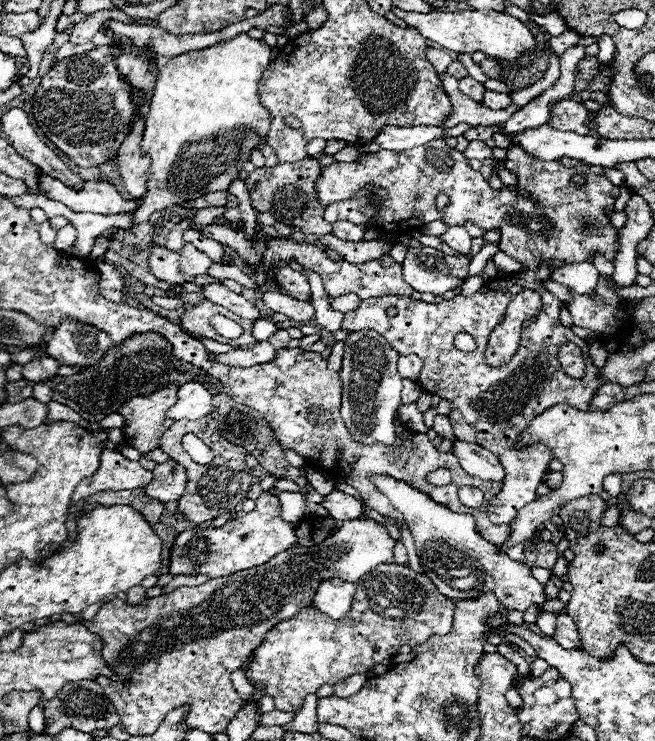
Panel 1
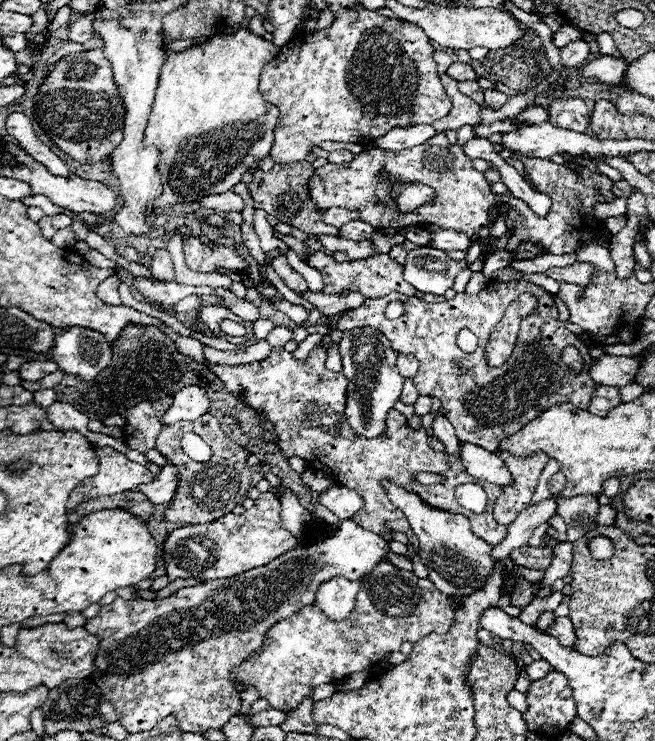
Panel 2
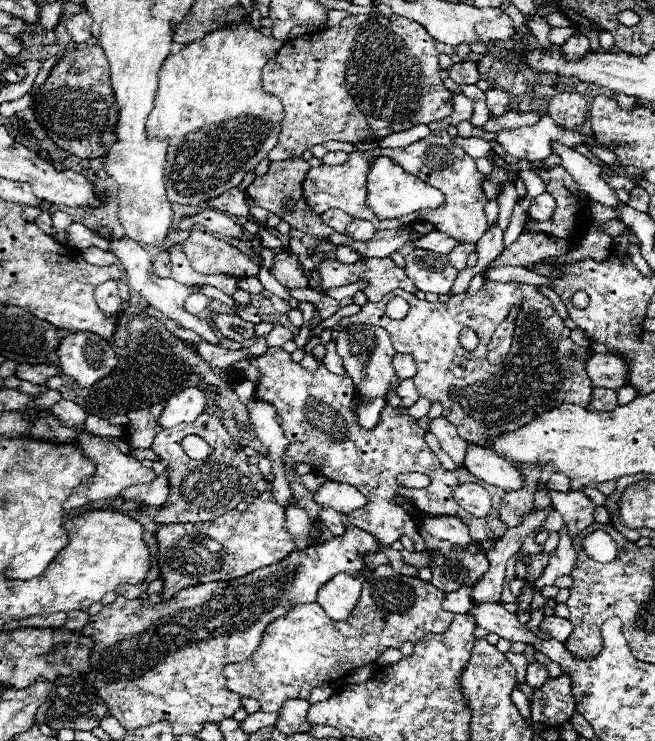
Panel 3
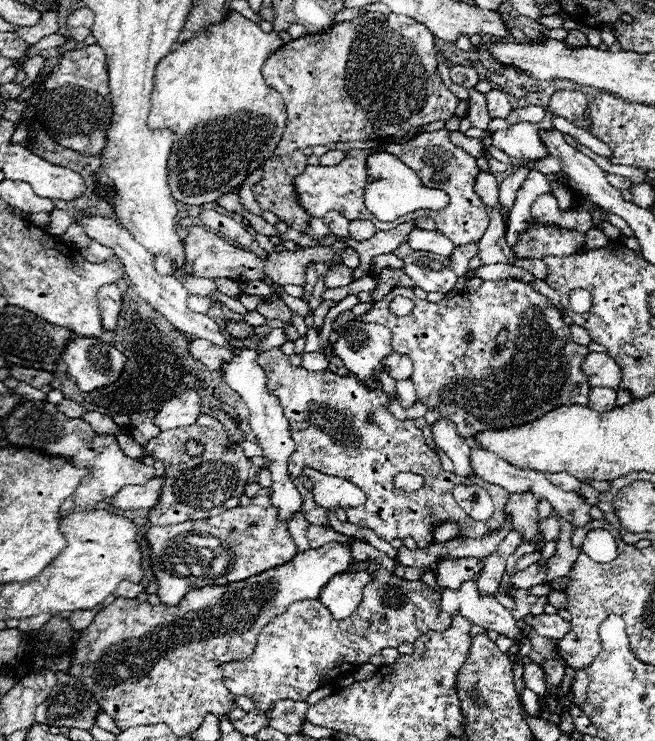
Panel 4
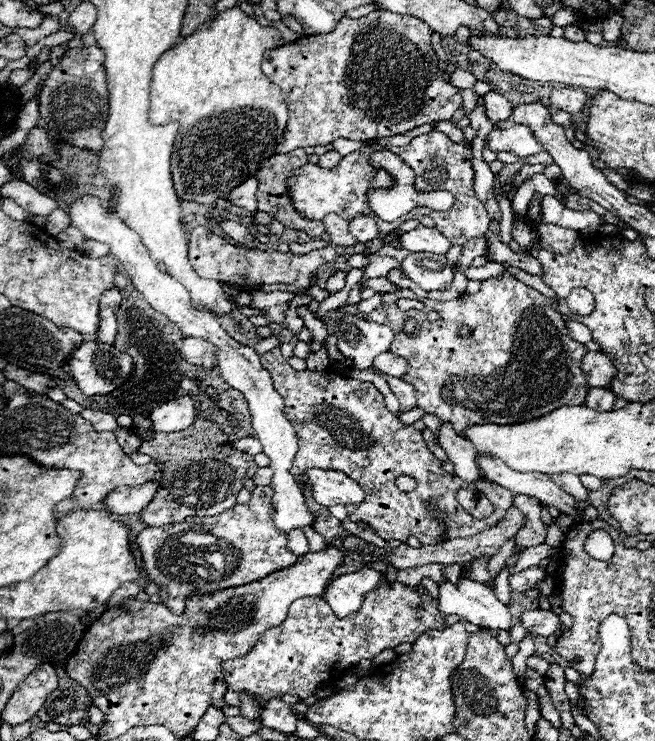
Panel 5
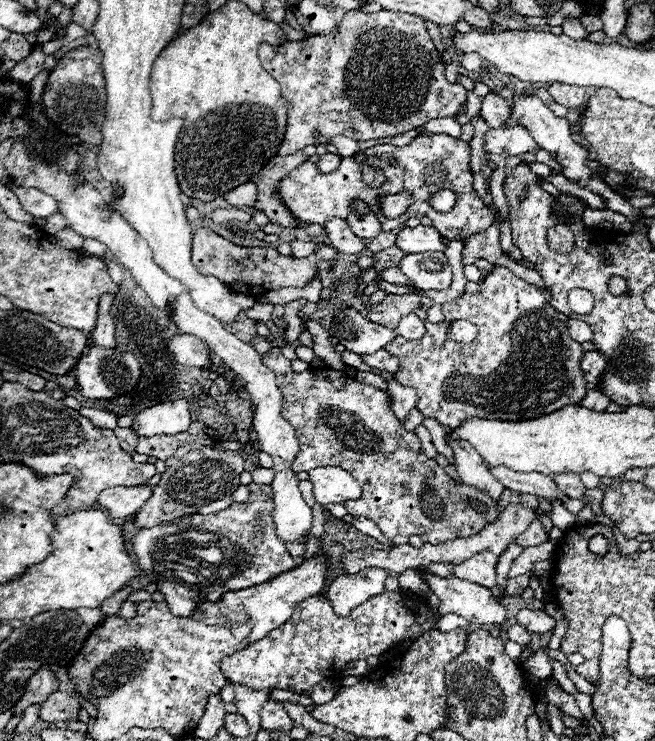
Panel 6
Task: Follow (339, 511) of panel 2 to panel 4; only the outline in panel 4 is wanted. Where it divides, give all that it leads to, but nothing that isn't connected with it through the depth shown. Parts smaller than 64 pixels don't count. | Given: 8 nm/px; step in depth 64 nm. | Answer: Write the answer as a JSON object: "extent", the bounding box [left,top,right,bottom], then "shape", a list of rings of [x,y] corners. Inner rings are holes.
{"extent":[303,467,366,508],"shape":[[[310,467],[303,469],[303,475],[312,478],[314,500],[324,508],[352,508],[366,502],[366,494],[348,480],[322,474]]]}

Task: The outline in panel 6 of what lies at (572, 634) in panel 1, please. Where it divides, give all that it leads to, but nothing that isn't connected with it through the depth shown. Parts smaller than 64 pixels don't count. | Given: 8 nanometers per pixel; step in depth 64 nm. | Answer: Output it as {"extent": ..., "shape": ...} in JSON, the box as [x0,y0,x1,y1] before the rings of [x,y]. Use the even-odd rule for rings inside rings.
{"extent":[516,610,556,634],"shape":[[[520,610],[516,620],[528,632],[536,632],[536,634],[546,634],[556,628],[556,620],[548,616],[544,610]]]}

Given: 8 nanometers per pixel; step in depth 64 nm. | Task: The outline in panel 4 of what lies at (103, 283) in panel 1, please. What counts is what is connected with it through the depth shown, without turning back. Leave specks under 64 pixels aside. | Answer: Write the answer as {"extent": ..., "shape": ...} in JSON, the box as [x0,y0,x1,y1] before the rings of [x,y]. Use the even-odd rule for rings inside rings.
{"extent":[98,284,122,332],"shape":[[[106,284],[98,290],[98,308],[102,312],[102,324],[108,332],[114,332],[116,318],[122,306],[122,292],[116,284]]]}

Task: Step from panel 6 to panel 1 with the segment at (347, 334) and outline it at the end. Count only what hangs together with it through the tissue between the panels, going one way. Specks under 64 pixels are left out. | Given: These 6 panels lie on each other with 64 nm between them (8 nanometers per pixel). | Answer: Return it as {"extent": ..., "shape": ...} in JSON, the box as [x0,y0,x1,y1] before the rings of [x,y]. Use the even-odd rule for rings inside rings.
{"extent":[340,330,402,444],"shape":[[[372,330],[352,332],[346,340],[344,360],[342,360],[342,406],[340,416],[352,434],[352,440],[360,444],[392,444],[396,440],[396,414],[402,406],[400,392],[402,380],[396,362],[398,352],[388,346],[388,342]]]}

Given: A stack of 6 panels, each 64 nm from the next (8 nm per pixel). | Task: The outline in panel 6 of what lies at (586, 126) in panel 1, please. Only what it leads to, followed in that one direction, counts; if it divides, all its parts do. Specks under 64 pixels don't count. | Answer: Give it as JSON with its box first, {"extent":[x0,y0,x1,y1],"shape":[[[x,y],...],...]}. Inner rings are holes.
{"extent":[548,82,586,108],"shape":[[[554,82],[550,88],[548,88],[550,96],[554,98],[554,102],[566,106],[566,108],[582,108],[582,104],[586,102],[586,90],[580,88],[580,86],[568,86],[568,84],[560,84],[560,82]]]}

